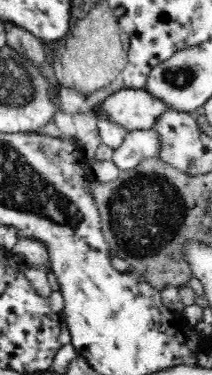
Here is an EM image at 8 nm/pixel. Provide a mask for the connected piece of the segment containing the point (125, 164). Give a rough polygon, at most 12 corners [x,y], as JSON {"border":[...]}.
{"border":[[151,129],[128,131],[110,160],[121,171],[155,156],[159,143]]}

